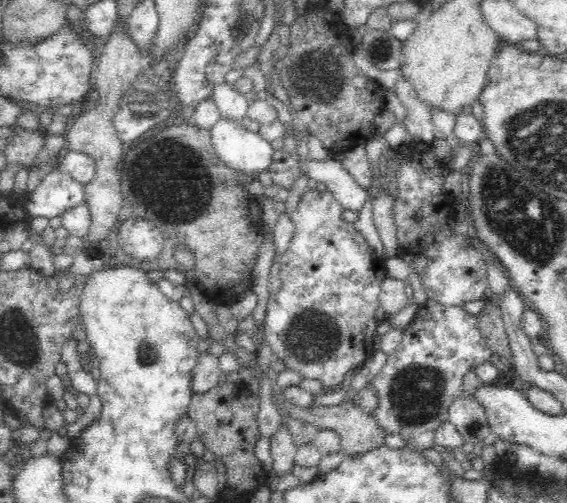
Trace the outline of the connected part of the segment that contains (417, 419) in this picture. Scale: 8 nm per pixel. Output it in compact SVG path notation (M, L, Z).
M426 299L418 305L416 317L402 330L399 346L387 355L386 363L370 381L374 394L378 396L377 407L372 415L383 429L400 435L406 443L428 449L435 445L434 431L449 421L449 409L453 401L462 395L460 389L467 373L477 365L488 362L493 353L482 337L476 316L466 312L462 306L444 305L439 301Z

